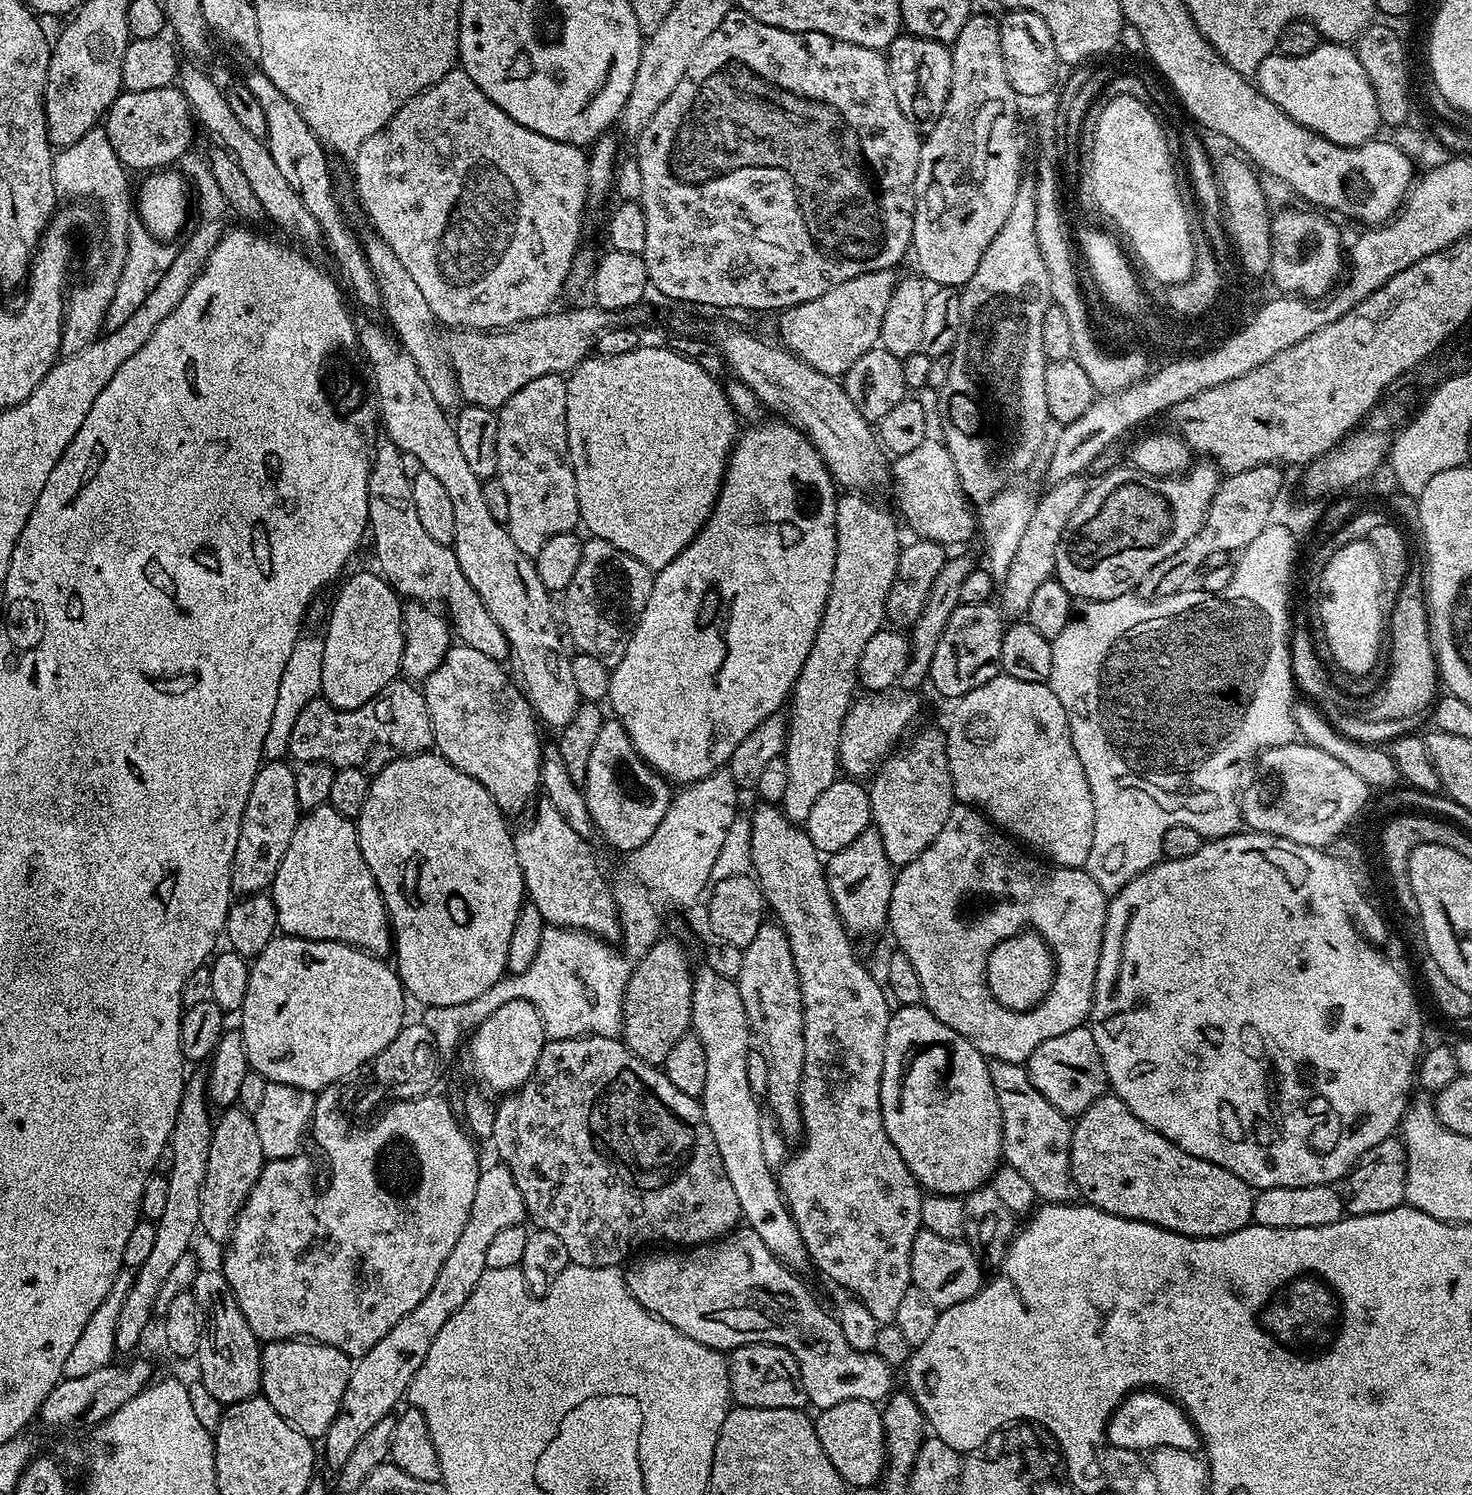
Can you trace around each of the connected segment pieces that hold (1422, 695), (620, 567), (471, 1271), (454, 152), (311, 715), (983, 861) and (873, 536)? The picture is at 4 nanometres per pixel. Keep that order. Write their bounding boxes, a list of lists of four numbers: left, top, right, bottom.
[[1348,567,1438,746],[562,539,653,669],[322,1162,527,1470],[356,70,588,330],[288,678,433,774],[887,803,1109,1064],[782,494,902,822]]

